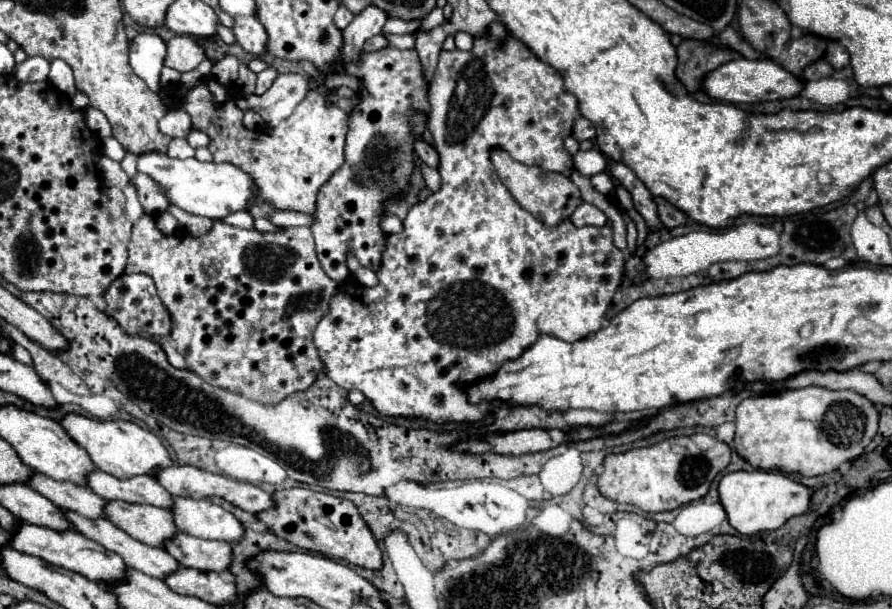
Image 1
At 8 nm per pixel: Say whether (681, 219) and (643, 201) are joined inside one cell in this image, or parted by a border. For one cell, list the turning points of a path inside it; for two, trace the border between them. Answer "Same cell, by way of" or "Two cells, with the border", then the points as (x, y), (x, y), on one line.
Two cells, with the border (656, 198), (656, 203), (658, 204), (658, 215), (660, 216), (662, 223), (665, 225), (665, 228)

